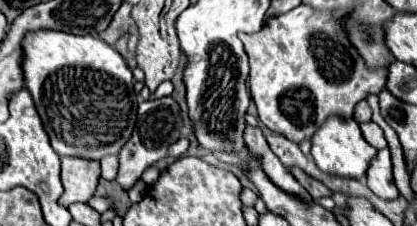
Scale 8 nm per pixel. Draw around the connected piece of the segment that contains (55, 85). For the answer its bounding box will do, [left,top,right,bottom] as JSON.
[23,30,137,160]

